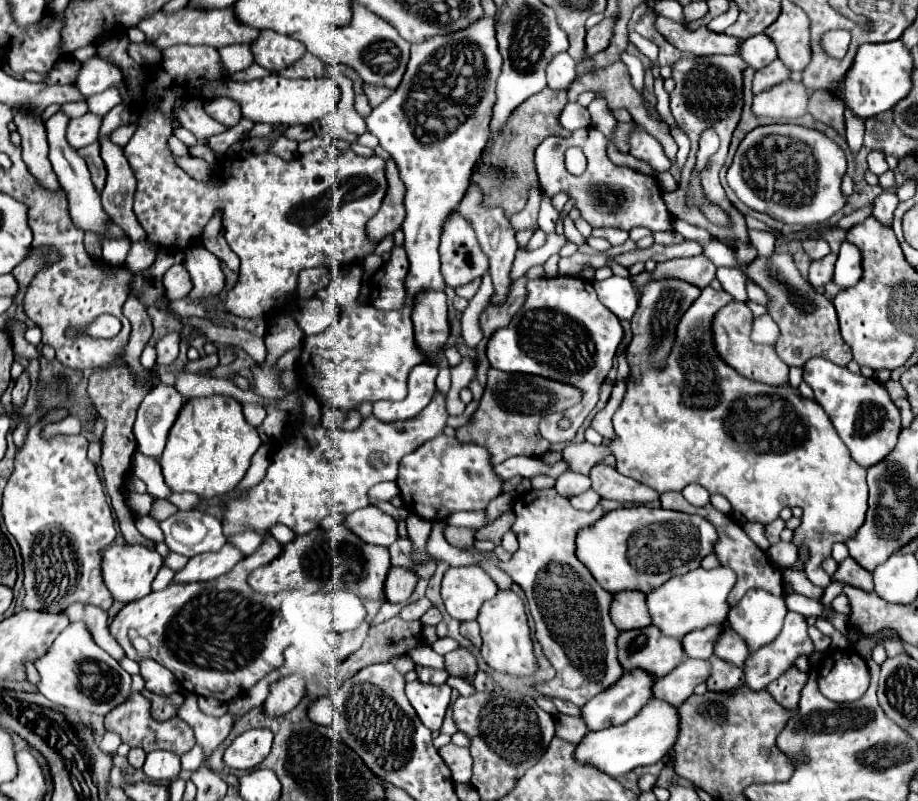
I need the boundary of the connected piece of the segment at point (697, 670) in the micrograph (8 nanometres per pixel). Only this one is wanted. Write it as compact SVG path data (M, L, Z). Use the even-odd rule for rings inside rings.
M683 660L675 670L667 676L657 678L653 684L653 698L665 700L671 706L681 706L691 694L693 688L705 682L709 676L709 662L707 660Z

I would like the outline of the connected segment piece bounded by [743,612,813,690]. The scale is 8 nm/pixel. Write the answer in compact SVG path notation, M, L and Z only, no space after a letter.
M787 612L785 624L783 624L783 630L779 632L779 636L773 642L761 646L757 652L753 652L749 656L749 662L745 662L745 666L743 666L745 684L751 690L763 690L771 680L779 678L785 670L789 670L789 666L793 666L799 656L811 656L811 654L813 654L813 642L807 634L807 618L797 612Z

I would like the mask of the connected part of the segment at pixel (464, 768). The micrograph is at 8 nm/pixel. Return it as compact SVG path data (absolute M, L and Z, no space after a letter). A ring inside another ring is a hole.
M447 744L447 746L439 748L439 756L451 768L455 782L469 782L469 778L471 778L471 754L467 748Z

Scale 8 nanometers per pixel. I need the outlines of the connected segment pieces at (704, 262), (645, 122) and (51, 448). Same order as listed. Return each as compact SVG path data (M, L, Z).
M691 256L691 258L671 258L669 262L661 262L655 266L653 272L641 272L639 276L633 276L633 282L637 288L643 288L649 280L683 280L697 288L705 288L715 278L715 266L709 262L709 258Z
M615 62L613 66L607 66L607 68L603 68L603 70L597 70L595 74L585 74L585 76L581 76L577 82L573 82L573 86L571 86L569 92L567 92L569 102L577 102L577 96L579 96L581 92L585 92L585 90L601 92L601 94L605 96L605 100L607 100L607 104L609 104L611 110L615 110L615 108L627 108L627 110L631 112L633 120L661 142L666 156L671 160L672 164L675 163L678 146L674 138L671 136L666 124L655 120L655 118L651 118L651 116L647 114L643 104L641 104L641 98L639 98L637 90L635 90L635 88L631 86L631 82L629 82L629 72L627 72L627 66L625 66L623 62Z
M53 408L41 420L37 420L25 440L25 446L17 450L15 470L7 480L3 492L3 520L7 530L15 536L25 570L25 608L41 610L51 614L65 612L73 602L93 604L105 612L113 606L113 596L101 578L101 550L111 546L115 540L115 522L107 496L103 492L103 482L97 474L95 464L87 458L87 440L83 436L57 434L53 438L43 438L41 432L47 424L61 422L69 416L67 408Z

